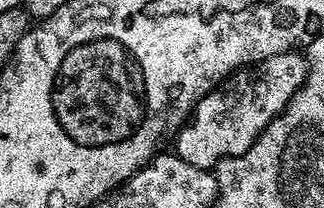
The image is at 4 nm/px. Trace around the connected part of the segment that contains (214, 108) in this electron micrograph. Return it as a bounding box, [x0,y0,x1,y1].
[173,52,307,170]

